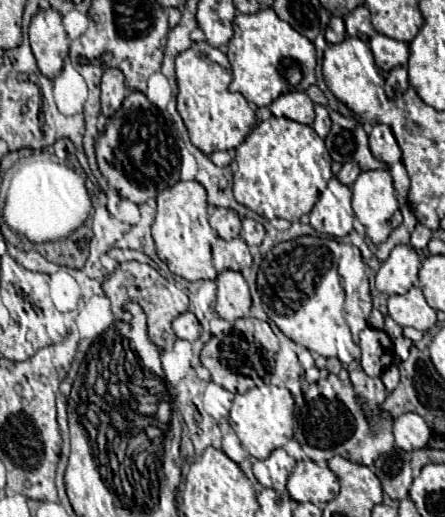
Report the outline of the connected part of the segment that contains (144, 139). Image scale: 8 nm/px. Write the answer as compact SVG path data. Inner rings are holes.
M131 91L117 113L107 119L103 141L95 145L95 151L99 153L99 171L109 185L115 187L121 197L139 205L179 181L181 147L183 143L177 141L171 121L165 119L165 115L147 99L145 93ZM137 145L151 145L151 159L149 149Z

